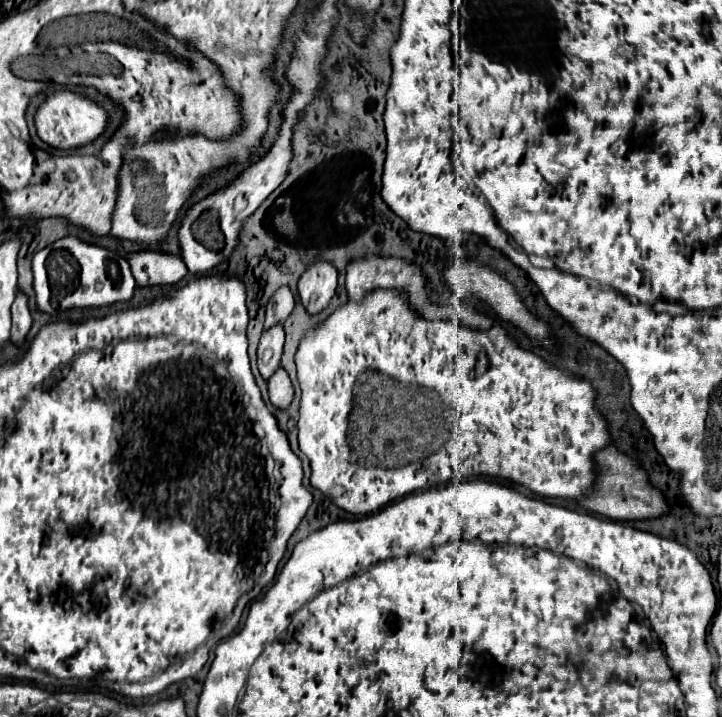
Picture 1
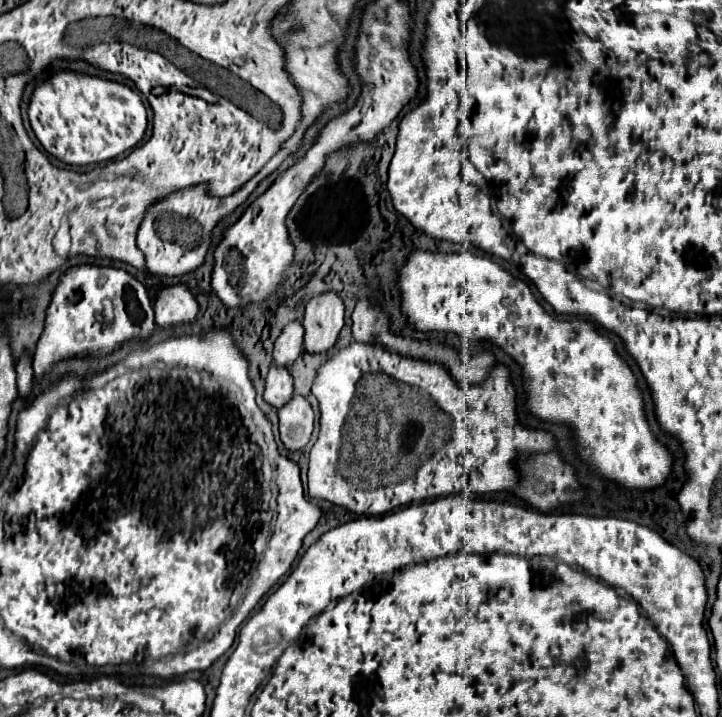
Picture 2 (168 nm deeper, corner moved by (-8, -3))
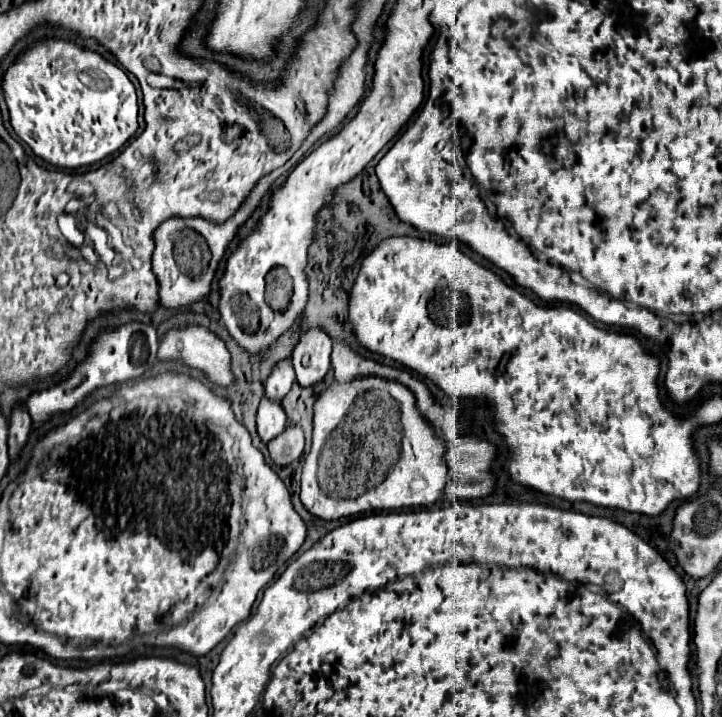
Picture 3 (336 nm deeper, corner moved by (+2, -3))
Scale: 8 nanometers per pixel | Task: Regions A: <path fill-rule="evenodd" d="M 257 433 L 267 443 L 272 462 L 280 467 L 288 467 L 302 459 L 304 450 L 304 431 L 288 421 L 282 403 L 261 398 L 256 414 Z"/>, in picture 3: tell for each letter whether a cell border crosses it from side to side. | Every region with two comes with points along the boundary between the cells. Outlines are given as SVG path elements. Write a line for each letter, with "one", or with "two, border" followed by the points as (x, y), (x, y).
A: two, border (287, 420), (284, 429), (267, 443)

